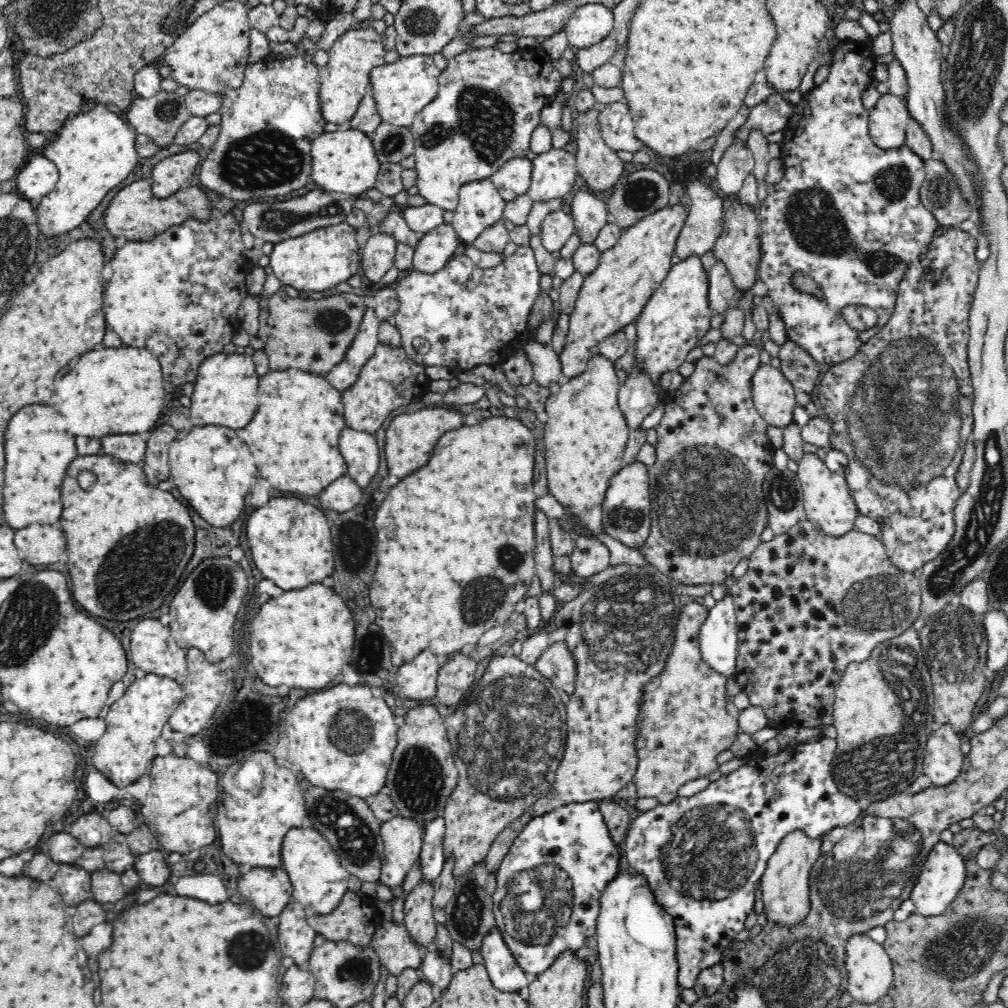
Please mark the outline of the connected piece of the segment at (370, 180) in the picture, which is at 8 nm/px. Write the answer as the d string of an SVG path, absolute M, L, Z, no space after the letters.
M340 128L336 132L325 132L314 139L312 160L314 172L312 178L323 190L338 191L339 194L363 196L364 192L375 188L381 162L377 157L372 139L365 132Z

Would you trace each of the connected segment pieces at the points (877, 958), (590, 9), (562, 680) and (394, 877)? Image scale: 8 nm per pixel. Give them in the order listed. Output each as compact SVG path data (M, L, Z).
M864 932L852 934L846 940L844 947L846 947L846 960L844 960L846 992L857 1003L873 1004L873 1002L878 1002L886 994L886 990L890 988L893 976L892 963L886 949Z
M588 3L579 6L565 26L566 38L570 47L586 49L608 37L614 28L614 15L606 5Z
M564 640L552 642L535 663L535 668L544 675L554 688L564 690L569 695L574 692L576 664L572 653L566 649Z
M398 814L381 822L380 836L384 857L378 882L394 888L403 884L408 870L421 853L420 823Z

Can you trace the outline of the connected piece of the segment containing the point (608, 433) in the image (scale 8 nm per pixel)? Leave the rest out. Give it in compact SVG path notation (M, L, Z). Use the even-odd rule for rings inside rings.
M598 354L589 360L586 372L560 385L559 392L548 396L545 402L547 420L544 422L543 439L544 448L546 448L544 456L546 456L546 468L548 468L549 492L574 515L580 514L586 508L601 504L608 490L610 478L622 468L622 456L624 456L630 428L618 404L620 385L614 362Z

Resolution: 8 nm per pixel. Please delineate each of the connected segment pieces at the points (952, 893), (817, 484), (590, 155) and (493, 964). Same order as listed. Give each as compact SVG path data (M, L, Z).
M943 841L937 842L928 852L922 870L918 872L918 878L914 880L914 886L910 890L910 898L915 905L915 912L924 916L936 916L942 914L949 907L950 902L958 896L962 882L964 882L964 863L952 845Z
M806 452L797 462L797 486L803 495L803 507L807 520L818 524L818 527L829 536L840 537L854 529L855 518L859 512L842 473L830 470L816 453Z
M601 105L594 106L591 110L580 112L578 118L573 121L573 135L576 137L577 170L586 182L586 188L602 196L605 190L610 190L619 181L624 172L624 162L612 150L599 130L598 116L602 112Z
M496 926L484 936L480 950L493 985L506 992L528 986L526 973L520 968L502 933Z

